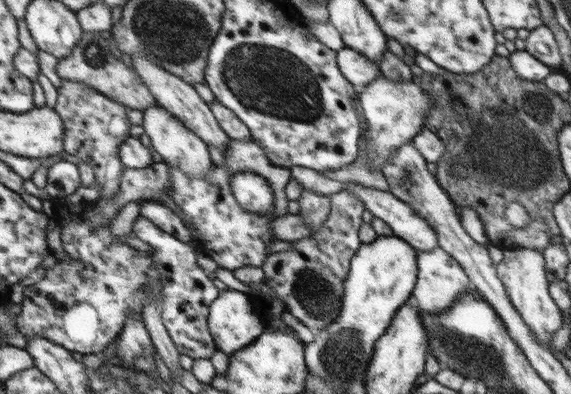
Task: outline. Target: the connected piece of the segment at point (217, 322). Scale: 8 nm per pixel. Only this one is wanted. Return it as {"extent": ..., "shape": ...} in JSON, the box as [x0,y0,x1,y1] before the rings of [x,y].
{"extent":[209,289,264,356],"shape":[[[231,289],[223,290],[211,303],[209,331],[215,345],[229,356],[255,342],[264,332],[247,294]]]}

